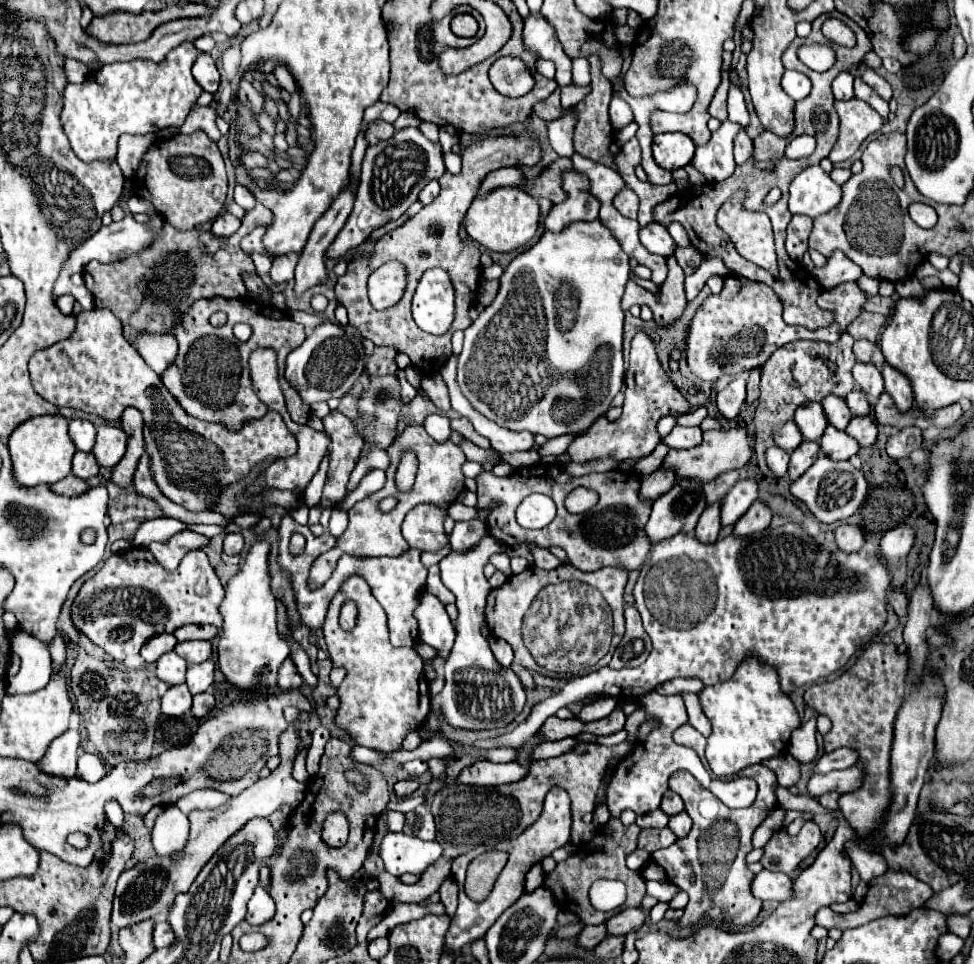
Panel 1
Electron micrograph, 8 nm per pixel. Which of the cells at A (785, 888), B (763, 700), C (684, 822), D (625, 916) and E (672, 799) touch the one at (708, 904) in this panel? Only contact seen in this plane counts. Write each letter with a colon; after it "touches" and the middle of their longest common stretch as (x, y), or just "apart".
A: touches (754, 894)
B: touches (748, 766)
C: touches (691, 824)
D: apart
E: touches (679, 796)

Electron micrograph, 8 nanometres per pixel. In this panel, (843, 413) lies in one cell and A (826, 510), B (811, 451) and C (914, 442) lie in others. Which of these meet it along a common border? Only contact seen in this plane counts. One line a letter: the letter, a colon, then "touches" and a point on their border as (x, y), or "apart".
A: apart
B: apart
C: apart

